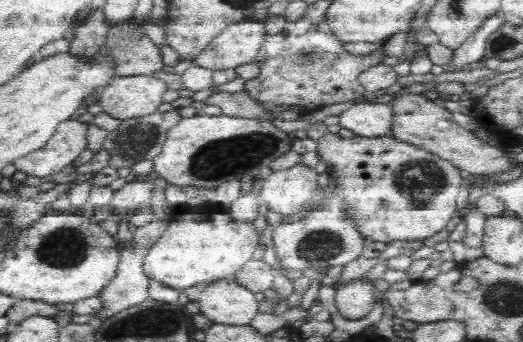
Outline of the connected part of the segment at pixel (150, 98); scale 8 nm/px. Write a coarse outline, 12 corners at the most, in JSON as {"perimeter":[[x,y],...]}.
{"perimeter":[[115,75],[98,102],[130,119],[156,112],[166,83],[152,75]]}

